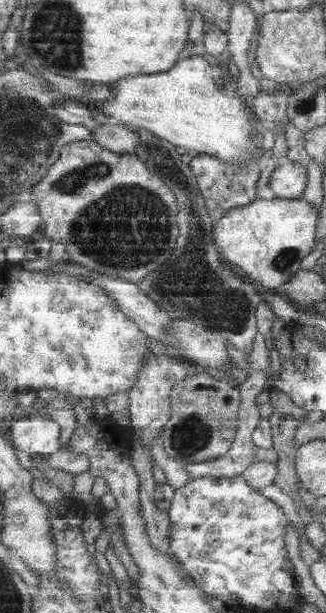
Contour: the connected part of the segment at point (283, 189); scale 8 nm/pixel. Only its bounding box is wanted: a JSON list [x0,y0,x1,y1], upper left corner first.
[270,160,308,199]

